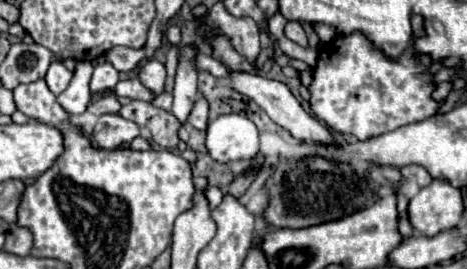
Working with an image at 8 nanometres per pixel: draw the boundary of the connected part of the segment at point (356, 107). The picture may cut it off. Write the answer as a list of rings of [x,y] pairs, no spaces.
[[[351,32],[349,36],[335,36],[335,40],[331,40],[329,44],[325,44],[319,50],[319,60],[313,72],[313,80],[309,84],[309,104],[313,114],[323,120],[329,128],[345,134],[345,136],[353,136],[357,140],[369,140],[375,136],[381,136],[385,132],[397,130],[405,124],[413,124],[413,122],[421,122],[433,114],[437,114],[441,102],[433,100],[433,90],[437,88],[437,84],[433,82],[433,74],[431,74],[431,56],[429,54],[415,54],[413,48],[413,40],[411,46],[399,56],[399,58],[389,58],[385,56],[383,50],[379,50],[363,32]]]

